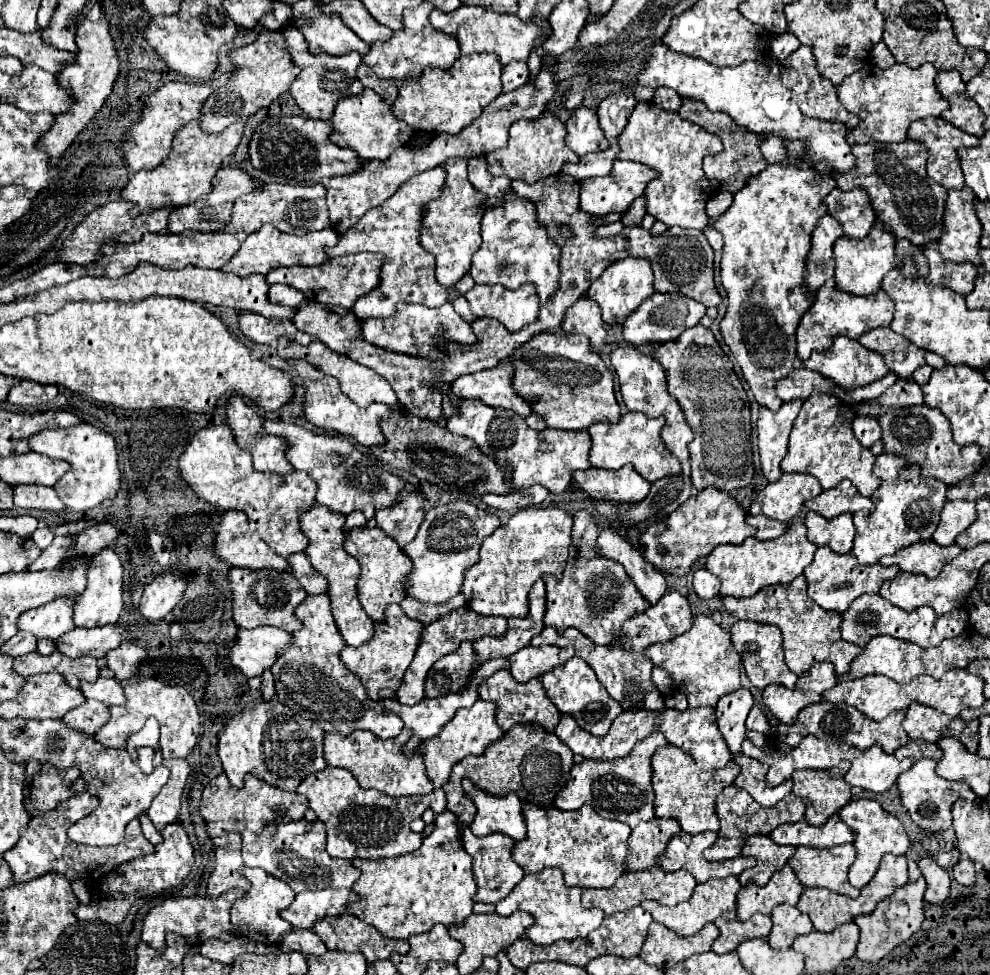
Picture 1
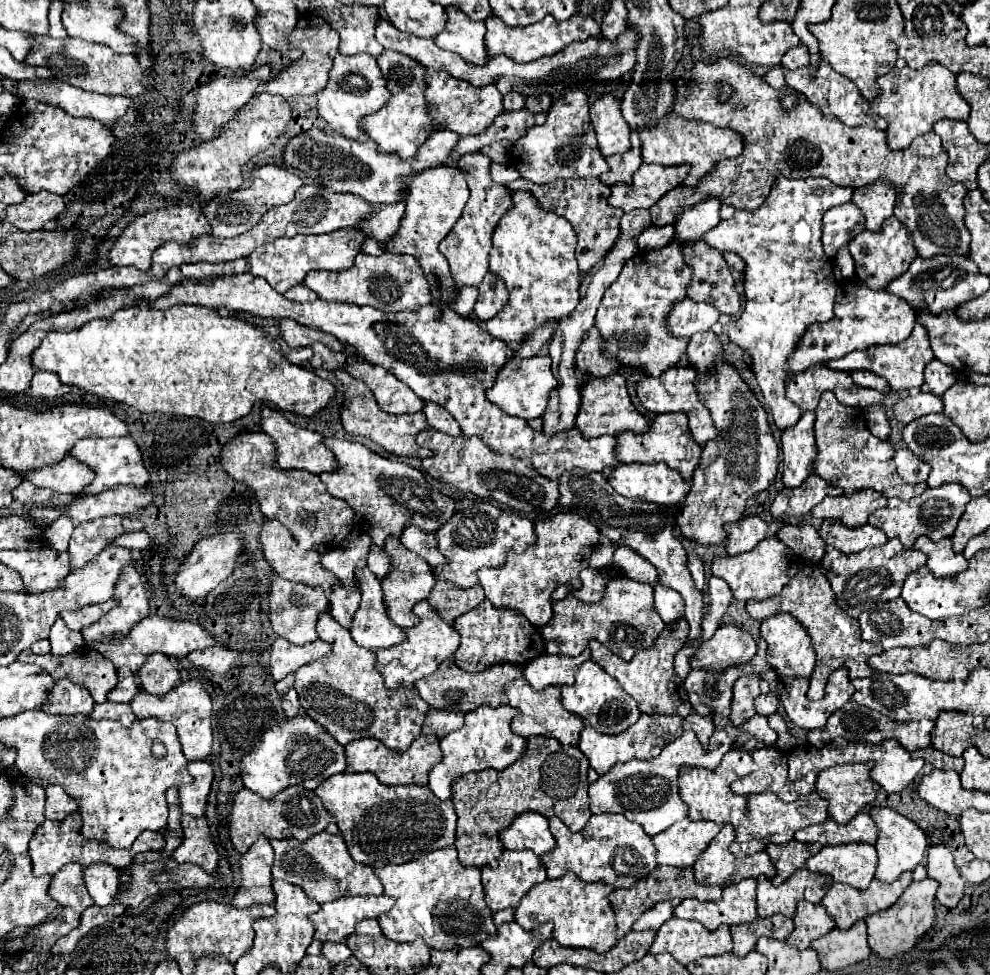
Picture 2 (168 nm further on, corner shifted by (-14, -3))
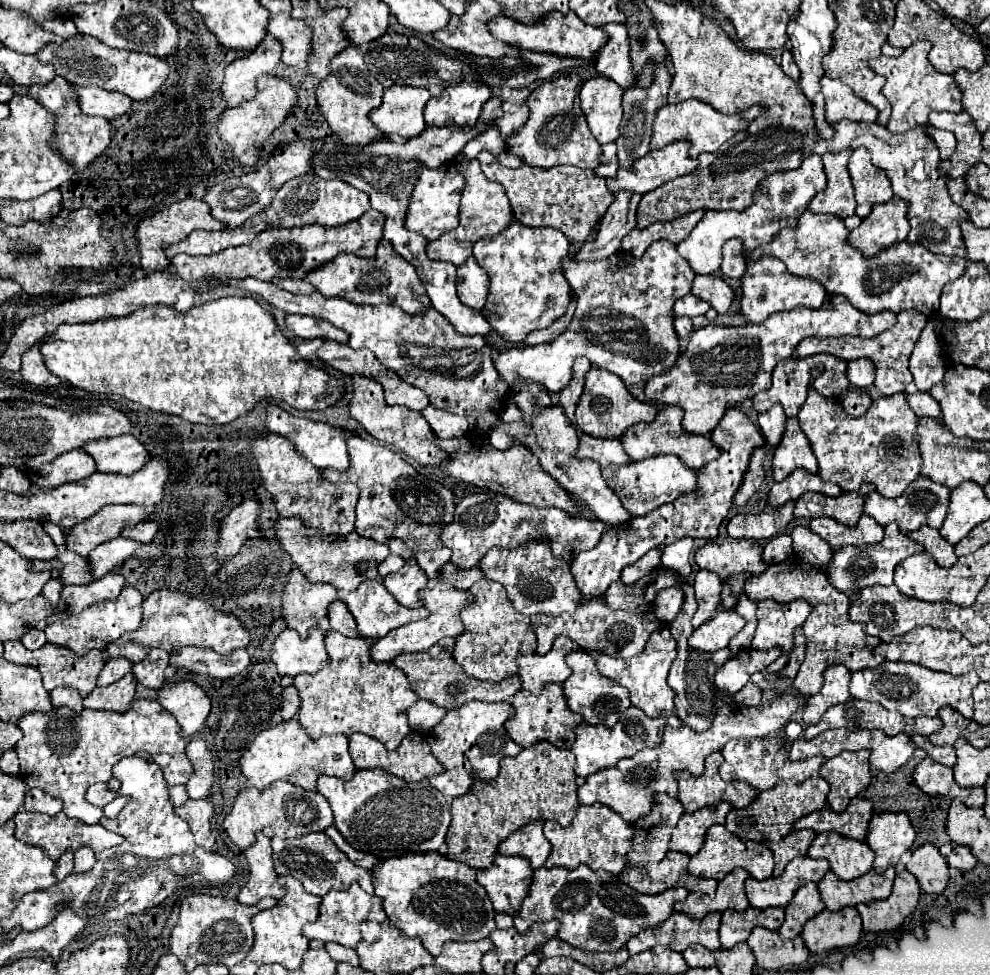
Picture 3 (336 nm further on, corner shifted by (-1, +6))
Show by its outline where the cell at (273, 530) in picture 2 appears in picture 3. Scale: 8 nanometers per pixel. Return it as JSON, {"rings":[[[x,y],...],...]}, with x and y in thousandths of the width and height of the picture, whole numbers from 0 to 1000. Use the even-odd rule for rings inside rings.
{"rings":[[[280,531],[276,537],[278,554],[284,564],[294,568],[296,581],[308,589],[312,597],[330,597],[336,599],[344,607],[361,605],[361,601],[369,595],[385,595],[381,581],[393,568],[389,558],[383,558],[375,552],[369,552],[361,546],[351,550],[346,548],[314,548],[302,531]]]}

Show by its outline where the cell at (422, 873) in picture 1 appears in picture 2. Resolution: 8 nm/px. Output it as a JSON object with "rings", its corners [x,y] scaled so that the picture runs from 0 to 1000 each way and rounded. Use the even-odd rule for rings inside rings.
{"rings":[[[448,869],[414,885],[378,891],[380,899],[388,908],[388,918],[400,922],[398,932],[382,943],[392,963],[426,963],[434,973],[451,975],[459,971],[485,971],[487,965],[501,959],[497,934],[489,924],[485,891],[465,887],[461,877],[461,869]]]}

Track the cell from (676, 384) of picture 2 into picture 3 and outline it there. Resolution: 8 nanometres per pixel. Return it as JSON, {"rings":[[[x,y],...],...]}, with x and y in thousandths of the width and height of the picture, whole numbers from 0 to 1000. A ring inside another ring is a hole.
{"rings":[[[835,302],[833,310],[825,318],[817,316],[803,316],[799,320],[785,320],[779,322],[773,330],[769,332],[753,332],[753,334],[710,334],[704,341],[698,343],[694,359],[684,367],[680,377],[672,379],[666,386],[660,386],[652,394],[652,408],[658,412],[668,412],[668,414],[680,414],[688,416],[692,421],[690,427],[690,439],[698,445],[716,445],[724,433],[728,431],[730,423],[736,416],[744,416],[746,412],[761,408],[763,404],[771,402],[777,398],[779,392],[779,382],[789,371],[791,367],[801,365],[805,353],[813,347],[839,347],[839,345],[868,345],[868,347],[882,347],[894,338],[898,338],[906,330],[906,322],[900,318],[892,318],[886,322],[876,322],[860,314],[860,310],[849,304],[849,302]]]}

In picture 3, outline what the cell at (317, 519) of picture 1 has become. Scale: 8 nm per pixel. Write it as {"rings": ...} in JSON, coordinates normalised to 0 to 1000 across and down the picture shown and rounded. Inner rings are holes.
{"rings":[[[367,597],[348,613],[353,628],[361,638],[365,654],[381,656],[393,646],[429,634],[429,624],[409,624],[389,605],[385,597]]]}

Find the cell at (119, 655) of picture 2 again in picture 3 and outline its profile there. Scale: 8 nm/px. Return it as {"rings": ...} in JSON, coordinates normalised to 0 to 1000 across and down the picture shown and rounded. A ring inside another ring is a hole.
{"rings":[[[159,605],[144,615],[142,642],[130,650],[124,650],[116,658],[110,658],[104,667],[108,675],[128,675],[140,679],[151,665],[165,665],[169,669],[185,663],[211,663],[221,671],[233,671],[237,665],[247,665],[254,652],[235,630],[219,628],[211,617],[191,613],[175,605]]]}

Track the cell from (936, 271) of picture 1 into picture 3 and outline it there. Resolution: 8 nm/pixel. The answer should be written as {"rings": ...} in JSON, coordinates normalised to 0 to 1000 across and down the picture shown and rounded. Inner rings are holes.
{"rings":[[[813,215],[807,224],[805,234],[791,234],[775,252],[771,252],[769,256],[763,256],[759,261],[759,265],[767,265],[769,261],[781,261],[787,267],[793,269],[795,277],[803,283],[819,283],[825,285],[835,299],[839,302],[852,302],[864,316],[874,318],[878,322],[886,320],[886,318],[902,318],[902,320],[910,320],[910,318],[928,318],[934,324],[942,324],[944,320],[948,320],[948,304],[955,291],[971,285],[975,281],[977,275],[977,267],[969,265],[969,263],[944,263],[938,256],[934,256],[932,252],[926,250],[918,250],[918,248],[910,248],[906,252],[900,252],[898,256],[892,256],[892,261],[886,261],[886,265],[870,265],[870,261],[866,256],[862,256],[860,252],[854,250],[858,236],[852,230],[852,224],[843,224],[841,219],[823,219],[819,215]]]}

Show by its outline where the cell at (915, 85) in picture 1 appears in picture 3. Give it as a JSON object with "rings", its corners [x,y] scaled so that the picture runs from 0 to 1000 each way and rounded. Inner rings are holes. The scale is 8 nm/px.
{"rings":[[[932,41],[932,43],[924,43],[922,47],[918,47],[908,59],[888,57],[880,64],[880,72],[894,80],[892,96],[902,111],[902,117],[896,125],[896,133],[902,137],[916,135],[926,129],[934,129],[938,115],[942,113],[971,115],[971,94],[967,86],[963,86],[963,80],[959,76],[946,74],[940,68],[940,64],[936,62],[938,51],[940,51],[938,43]]]}

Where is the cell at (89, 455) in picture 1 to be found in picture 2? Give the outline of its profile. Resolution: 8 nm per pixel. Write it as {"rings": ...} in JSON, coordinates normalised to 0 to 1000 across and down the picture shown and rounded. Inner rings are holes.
{"rings":[[[119,448],[119,450],[83,450],[75,456],[73,469],[79,473],[91,477],[91,481],[97,483],[97,491],[83,504],[83,506],[101,506],[105,502],[111,502],[115,497],[135,497],[145,499],[149,495],[149,485],[143,475],[143,465],[139,456],[131,448]]]}

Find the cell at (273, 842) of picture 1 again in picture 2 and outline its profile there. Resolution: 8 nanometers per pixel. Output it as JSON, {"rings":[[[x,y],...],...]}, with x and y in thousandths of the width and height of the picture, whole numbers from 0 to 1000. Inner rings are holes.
{"rings":[[[327,852],[327,854],[313,858],[311,863],[301,863],[301,861],[275,863],[275,869],[279,873],[279,881],[275,887],[277,902],[285,902],[285,904],[291,904],[291,906],[305,910],[307,916],[319,926],[337,924],[343,920],[383,919],[388,916],[386,906],[378,897],[376,889],[360,885],[354,879],[349,865],[343,856],[333,856]]]}

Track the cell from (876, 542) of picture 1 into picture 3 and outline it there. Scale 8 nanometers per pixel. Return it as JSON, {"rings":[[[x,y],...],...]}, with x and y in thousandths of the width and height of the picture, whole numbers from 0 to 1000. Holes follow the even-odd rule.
{"rings":[[[928,488],[928,492],[924,492],[920,496],[920,507],[910,507],[906,511],[894,511],[886,503],[876,507],[872,523],[874,523],[876,529],[884,531],[886,537],[890,537],[890,539],[896,539],[896,537],[904,535],[908,539],[910,548],[928,544],[934,537],[940,539],[940,542],[951,542],[951,537],[955,533],[955,527],[957,527],[957,521],[959,521],[959,507],[961,507],[961,503],[957,498],[951,498],[936,488]]]}

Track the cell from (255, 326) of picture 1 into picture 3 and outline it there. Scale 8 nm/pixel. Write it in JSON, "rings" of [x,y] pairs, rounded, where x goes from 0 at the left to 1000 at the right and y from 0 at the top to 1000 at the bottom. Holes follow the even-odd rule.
{"rings":[[[290,322],[288,334],[300,347],[326,347],[326,349],[338,349],[344,353],[353,349],[353,343],[348,343],[346,338],[340,338],[336,332],[322,326],[308,326],[304,322]]]}

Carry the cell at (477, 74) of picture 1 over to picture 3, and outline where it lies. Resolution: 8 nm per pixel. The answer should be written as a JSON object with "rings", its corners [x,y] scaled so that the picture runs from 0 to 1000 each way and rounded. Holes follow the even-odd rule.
{"rings":[[[466,80],[458,88],[449,88],[445,98],[435,101],[429,109],[429,125],[439,129],[480,129],[484,125],[488,107],[494,103],[496,90]]]}

